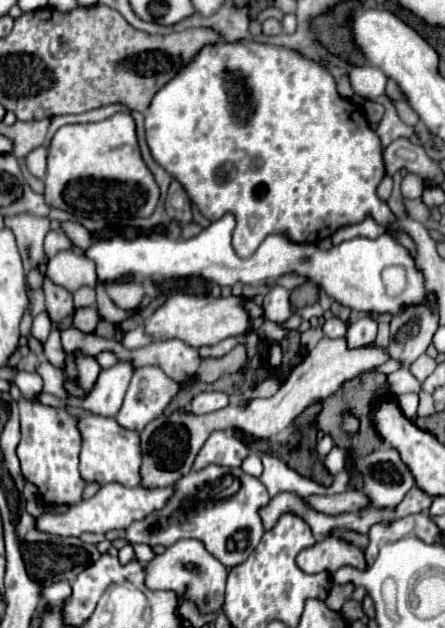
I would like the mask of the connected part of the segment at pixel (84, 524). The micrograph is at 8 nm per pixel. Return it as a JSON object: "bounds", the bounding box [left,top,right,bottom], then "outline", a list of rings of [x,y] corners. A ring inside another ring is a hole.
{"bounds":[35,484,173,536],"outline":[[[105,484],[93,498],[71,506],[65,514],[43,512],[41,516],[35,518],[35,526],[37,526],[37,530],[41,530],[45,534],[55,534],[55,536],[81,536],[83,532],[105,534],[109,530],[125,530],[131,522],[147,518],[153,510],[161,510],[161,506],[165,506],[165,498],[169,498],[169,494],[173,494],[173,486],[149,490],[143,486],[125,488],[121,484]]]}

